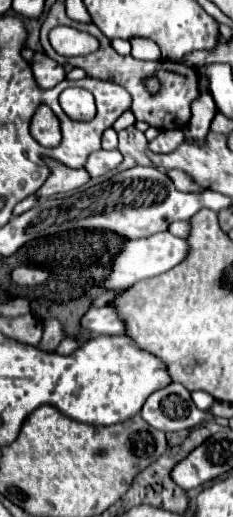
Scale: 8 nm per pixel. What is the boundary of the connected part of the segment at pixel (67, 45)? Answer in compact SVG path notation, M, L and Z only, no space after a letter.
M58 26L50 32L52 48L62 56L84 56L98 50L98 40L76 28Z

